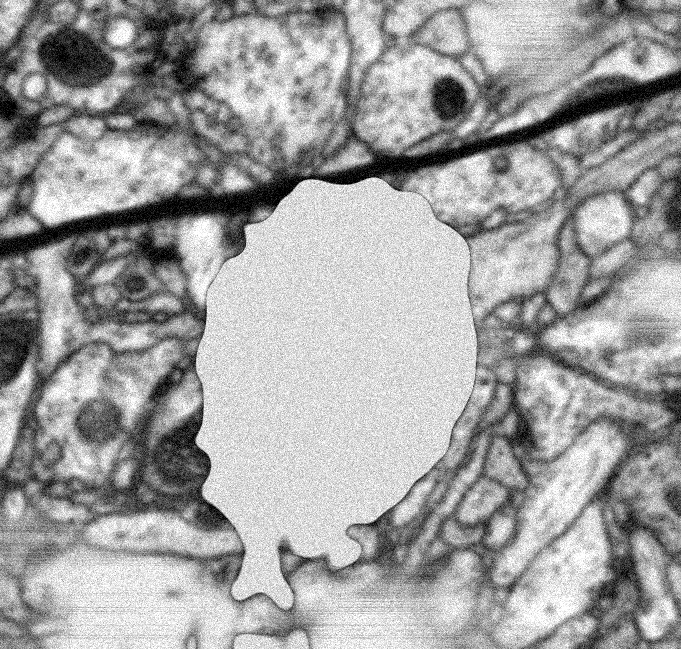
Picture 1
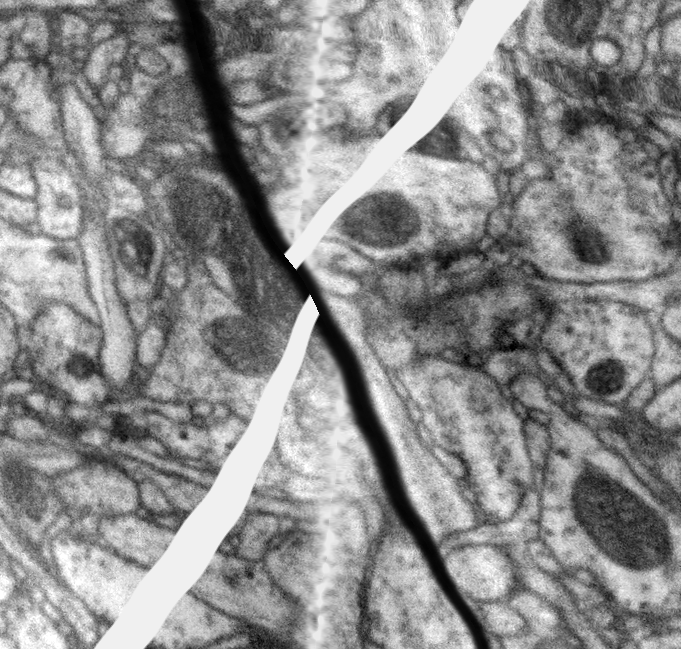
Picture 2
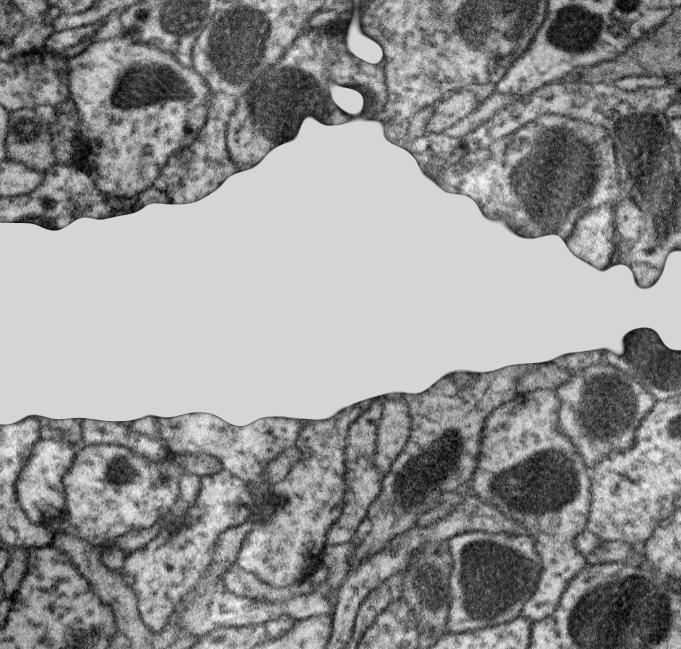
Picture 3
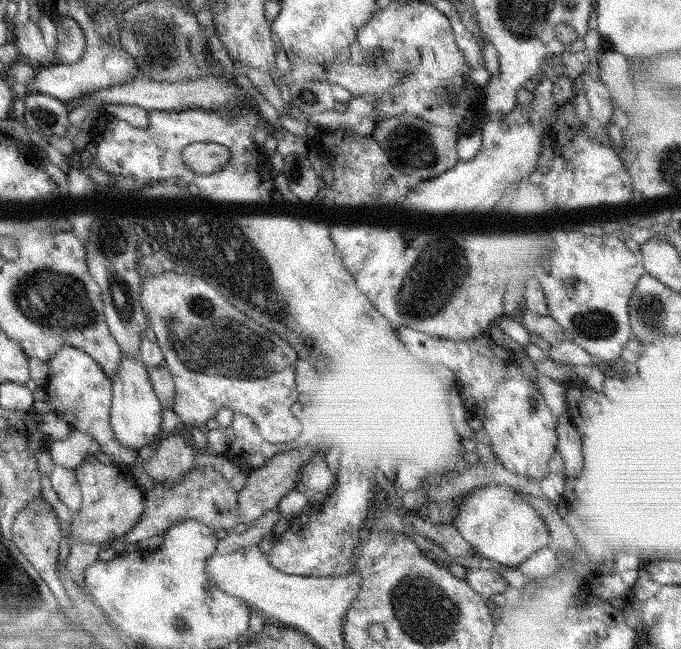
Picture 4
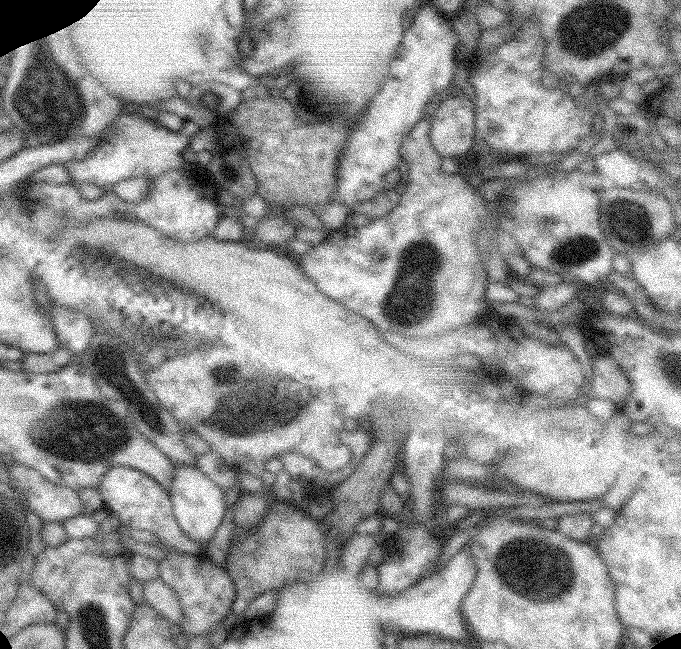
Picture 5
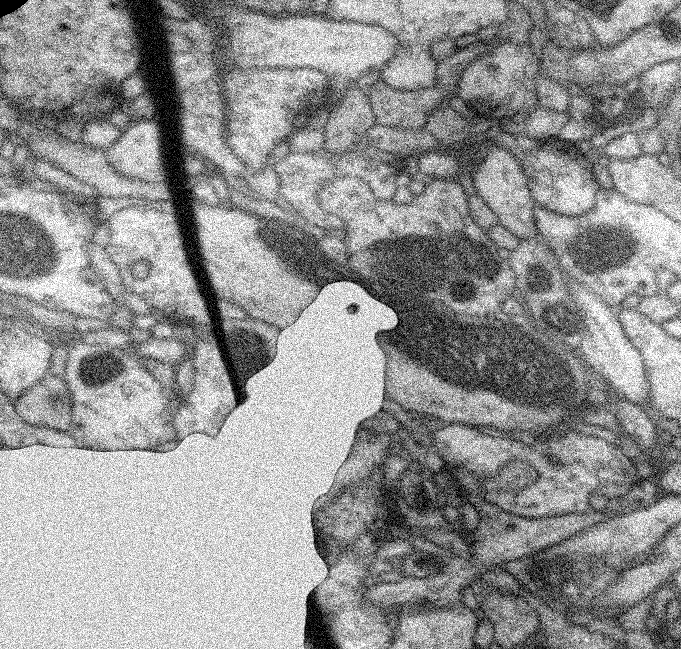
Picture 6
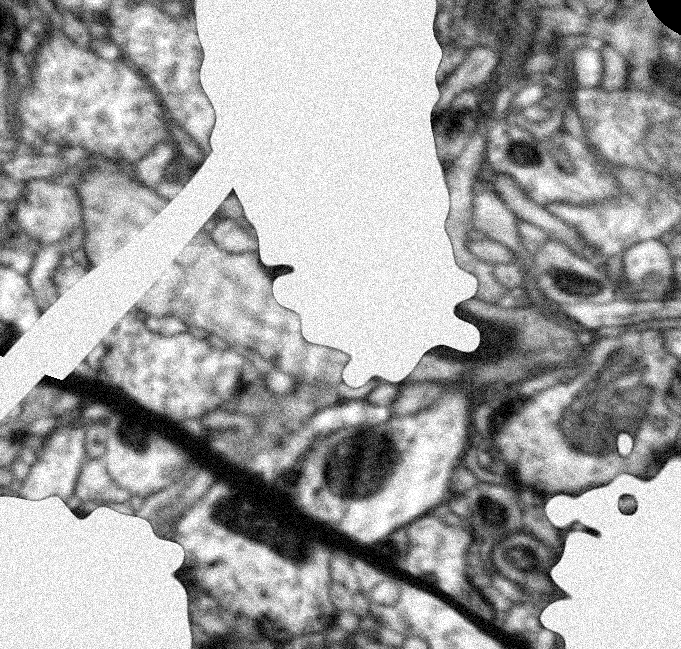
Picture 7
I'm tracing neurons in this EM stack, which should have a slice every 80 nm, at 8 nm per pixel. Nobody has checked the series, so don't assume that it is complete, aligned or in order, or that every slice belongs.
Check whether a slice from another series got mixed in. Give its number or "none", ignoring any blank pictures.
3

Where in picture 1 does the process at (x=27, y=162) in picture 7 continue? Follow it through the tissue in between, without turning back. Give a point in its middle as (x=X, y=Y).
(x=606, y=264)

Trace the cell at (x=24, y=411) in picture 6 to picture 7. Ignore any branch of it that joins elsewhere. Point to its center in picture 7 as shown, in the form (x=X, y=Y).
(x=92, y=483)

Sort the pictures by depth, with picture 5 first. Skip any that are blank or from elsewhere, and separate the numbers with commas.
5, 4, 6, 1, 2, 7

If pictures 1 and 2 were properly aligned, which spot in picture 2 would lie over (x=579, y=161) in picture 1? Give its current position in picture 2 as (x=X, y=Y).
(x=535, y=537)

